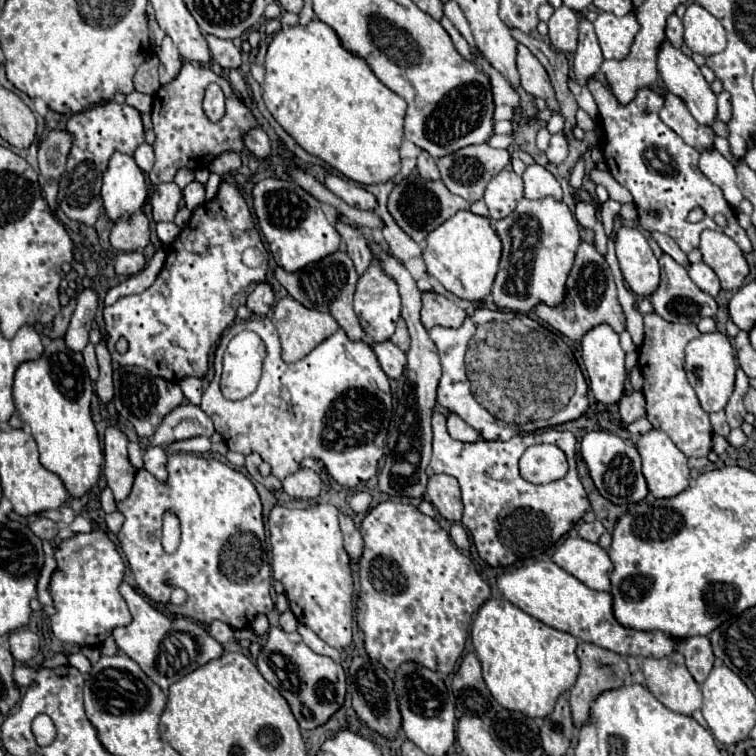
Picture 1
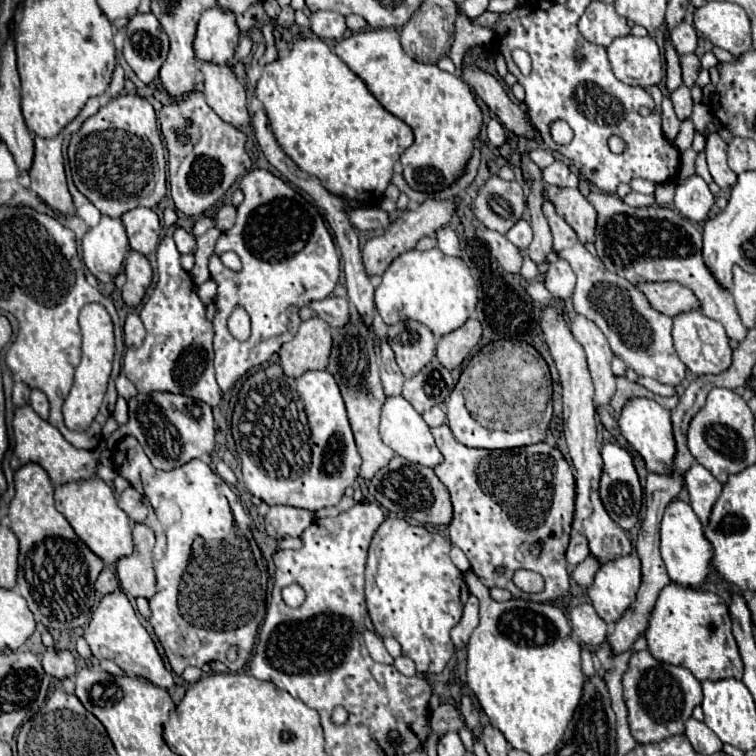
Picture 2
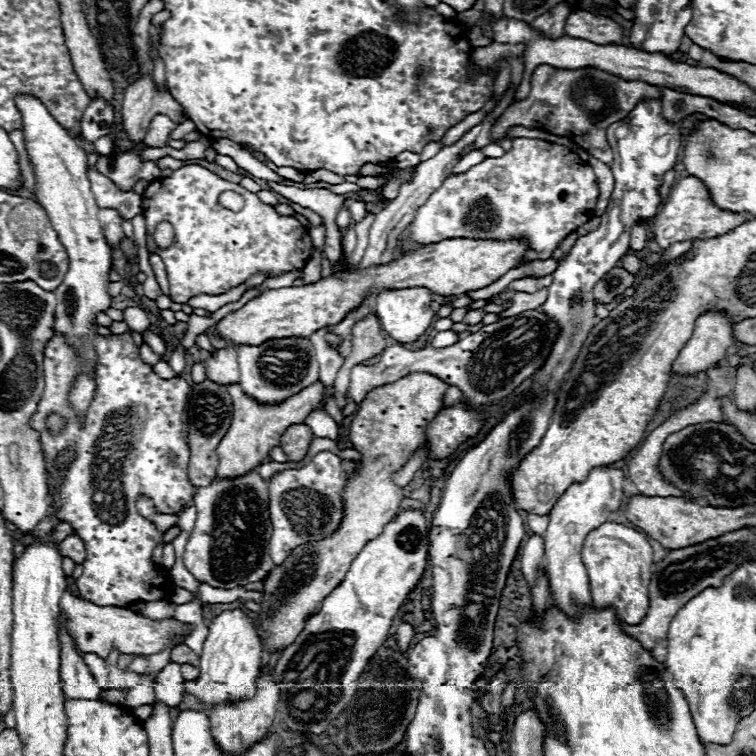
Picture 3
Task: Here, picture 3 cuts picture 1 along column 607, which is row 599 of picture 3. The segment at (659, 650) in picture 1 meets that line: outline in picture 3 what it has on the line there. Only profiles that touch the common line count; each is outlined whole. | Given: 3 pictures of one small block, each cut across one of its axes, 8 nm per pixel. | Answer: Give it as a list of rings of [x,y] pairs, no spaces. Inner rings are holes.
[[[604,522],[586,536],[582,546],[582,560],[590,578],[594,606],[614,606],[620,622],[640,624],[648,612],[648,584],[654,564],[648,538],[624,524]]]

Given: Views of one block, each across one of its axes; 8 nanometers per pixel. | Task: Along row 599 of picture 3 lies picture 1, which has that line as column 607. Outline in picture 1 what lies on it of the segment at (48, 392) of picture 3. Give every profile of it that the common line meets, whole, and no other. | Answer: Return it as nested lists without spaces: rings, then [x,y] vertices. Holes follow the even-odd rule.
[[[590,80],[588,90],[592,92],[596,104],[598,104],[598,124],[602,132],[600,150],[604,154],[604,160],[608,164],[608,172],[626,186],[632,196],[634,204],[638,208],[640,228],[646,232],[662,232],[668,234],[678,242],[678,246],[688,254],[700,244],[702,230],[722,230],[726,232],[740,248],[742,252],[750,252],[752,244],[746,236],[746,230],[738,224],[736,212],[732,206],[724,200],[722,190],[714,186],[698,168],[698,156],[700,152],[692,146],[688,146],[672,128],[668,128],[660,118],[658,112],[662,110],[662,96],[650,88],[640,88],[634,102],[622,106],[608,84],[602,84],[598,80]],[[694,208],[704,210],[704,218],[696,224],[688,222],[688,214]],[[650,210],[660,210],[660,216],[650,216]],[[714,214],[724,214],[728,218],[728,226],[720,228],[714,222]]]

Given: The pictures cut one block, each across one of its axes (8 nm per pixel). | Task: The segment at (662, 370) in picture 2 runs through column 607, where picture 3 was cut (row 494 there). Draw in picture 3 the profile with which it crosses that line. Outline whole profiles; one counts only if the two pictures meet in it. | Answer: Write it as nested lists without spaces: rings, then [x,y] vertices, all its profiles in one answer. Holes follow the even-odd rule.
[[[318,452],[310,464],[300,470],[282,470],[270,480],[270,556],[276,564],[282,564],[284,558],[300,544],[310,540],[320,540],[332,534],[342,518],[340,490],[346,482],[346,472],[342,460],[332,452]]]

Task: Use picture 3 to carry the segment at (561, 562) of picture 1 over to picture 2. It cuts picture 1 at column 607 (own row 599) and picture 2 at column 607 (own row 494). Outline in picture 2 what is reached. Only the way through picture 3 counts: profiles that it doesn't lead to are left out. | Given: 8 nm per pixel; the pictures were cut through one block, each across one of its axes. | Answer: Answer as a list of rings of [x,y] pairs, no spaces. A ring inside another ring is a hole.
[[[634,554],[604,562],[594,576],[594,582],[586,588],[596,614],[604,622],[616,622],[626,606],[634,602],[634,594],[640,586],[640,560]]]

